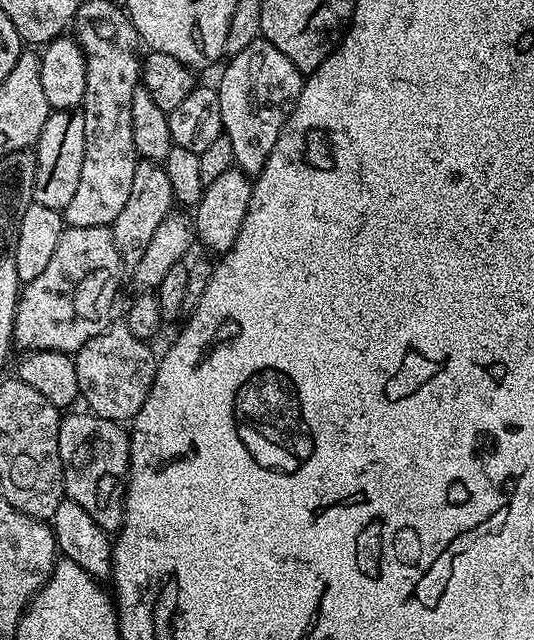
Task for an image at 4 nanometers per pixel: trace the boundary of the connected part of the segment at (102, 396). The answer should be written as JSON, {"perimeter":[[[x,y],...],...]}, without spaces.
{"perimeter":[[[111,322],[103,332],[96,334],[79,352],[73,353],[76,366],[76,382],[85,407],[100,418],[119,422],[133,421],[134,415],[144,406],[148,390],[152,390],[154,375],[158,369],[156,352],[145,340],[136,338],[125,322]]]}

